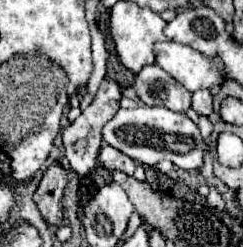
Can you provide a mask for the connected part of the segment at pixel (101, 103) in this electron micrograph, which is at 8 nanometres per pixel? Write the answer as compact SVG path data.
M104 80L98 88L98 94L96 98L92 100L92 104L82 110L82 114L64 130L64 150L66 150L66 158L70 162L70 166L80 174L88 174L92 168L96 168L98 164L98 152L100 152L100 146L102 146L102 126L116 114L118 110L118 104L120 102L120 88L114 80Z

